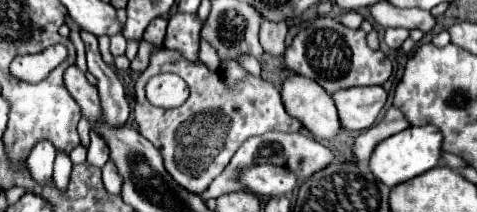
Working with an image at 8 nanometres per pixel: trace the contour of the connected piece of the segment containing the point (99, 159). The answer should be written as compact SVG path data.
M90 131L90 147L88 147L88 163L92 167L102 169L108 163L108 151L106 151L106 143L102 143L102 139L98 139L98 135L94 135L94 131Z

